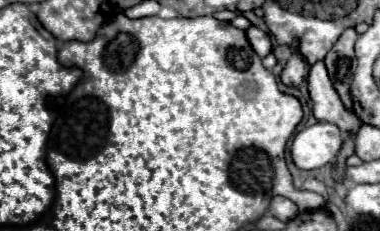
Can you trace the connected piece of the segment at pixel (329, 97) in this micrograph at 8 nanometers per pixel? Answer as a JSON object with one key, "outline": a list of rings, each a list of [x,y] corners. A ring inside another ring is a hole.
{"outline":[[[317,61],[311,65],[307,75],[307,87],[313,99],[313,115],[319,121],[335,123],[339,129],[345,129],[351,133],[355,133],[361,127],[361,121],[357,119],[357,115],[343,107],[335,87],[331,85],[331,79],[327,75],[323,61]]]}

